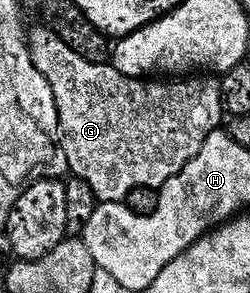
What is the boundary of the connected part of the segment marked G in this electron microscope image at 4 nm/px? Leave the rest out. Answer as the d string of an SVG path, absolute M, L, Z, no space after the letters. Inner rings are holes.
M49 34L47 38L48 40L35 40L34 38L31 40L30 50L32 52L32 60L38 69L38 73L42 73L46 77L46 81L54 93L54 105L58 109L60 147L63 149L63 155L67 157L69 172L75 177L84 179L90 185L95 198L99 202L119 203L124 201L130 189L134 189L135 186L148 186L159 189L167 179L174 177L180 172L182 165L186 165L186 161L190 161L194 157L194 153L198 153L202 141L206 141L206 137L210 132L217 130L221 126L220 115L223 116L225 110L224 103L220 99L219 78L204 77L208 79L188 79L192 77L176 77L173 78L176 79L173 83L155 83L152 80L155 78L152 77L144 78L118 73L118 69L108 61L102 63L86 61L86 57L74 53L74 49L70 49L70 45L66 45L66 41L62 41L54 34Z

